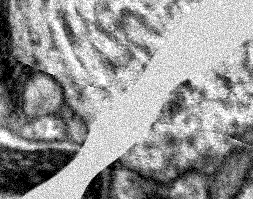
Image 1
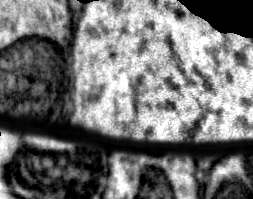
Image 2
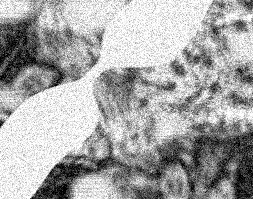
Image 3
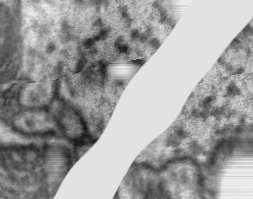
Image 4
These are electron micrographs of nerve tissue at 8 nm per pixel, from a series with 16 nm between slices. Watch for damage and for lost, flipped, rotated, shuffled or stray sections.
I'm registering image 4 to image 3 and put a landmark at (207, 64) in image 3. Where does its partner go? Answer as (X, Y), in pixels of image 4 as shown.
(154, 43)

